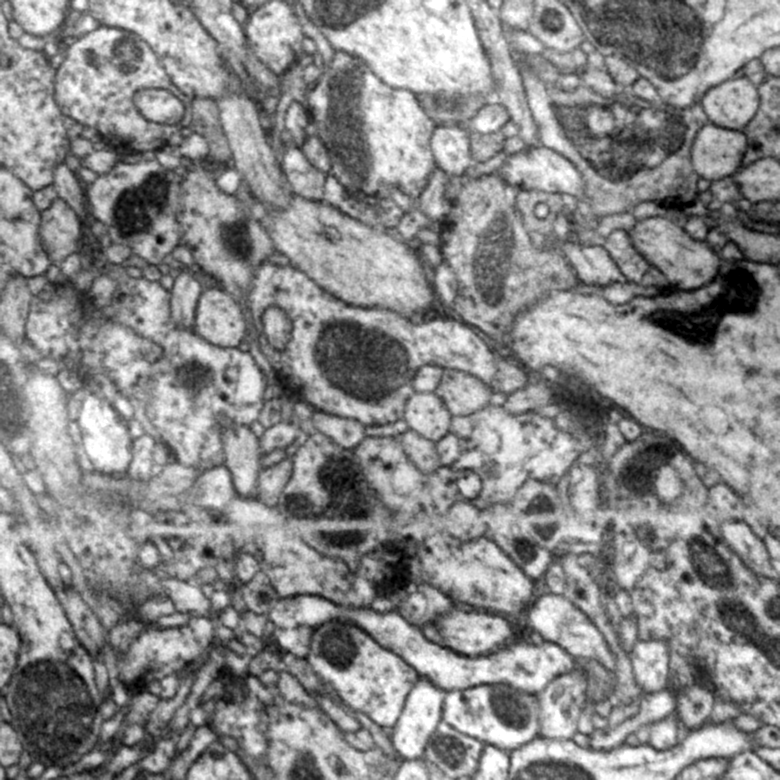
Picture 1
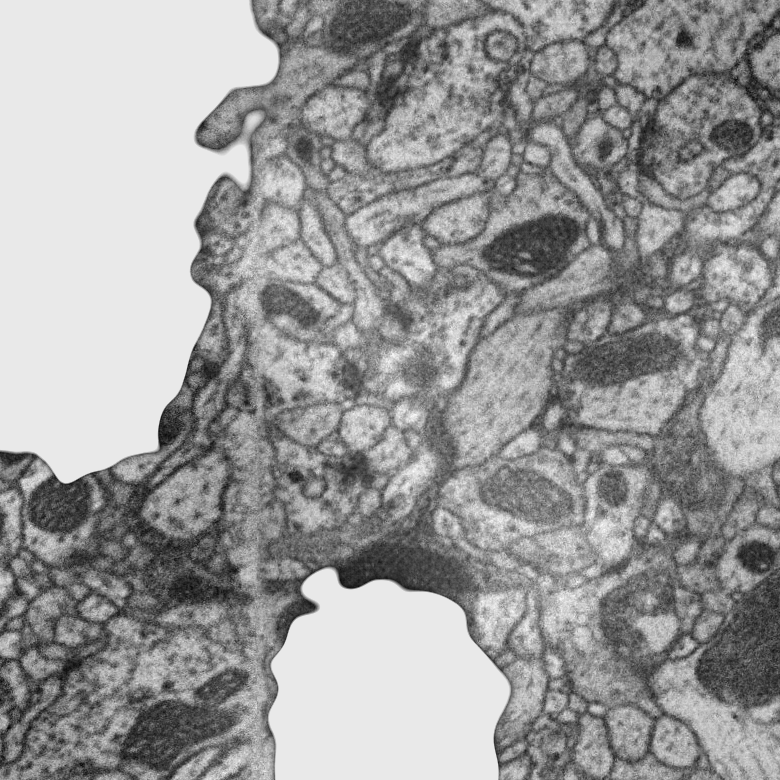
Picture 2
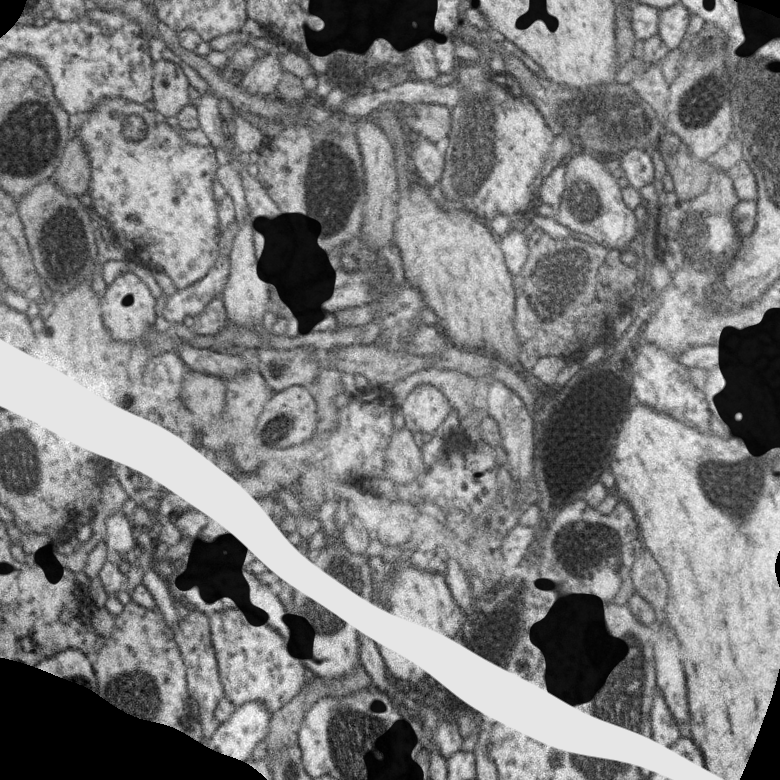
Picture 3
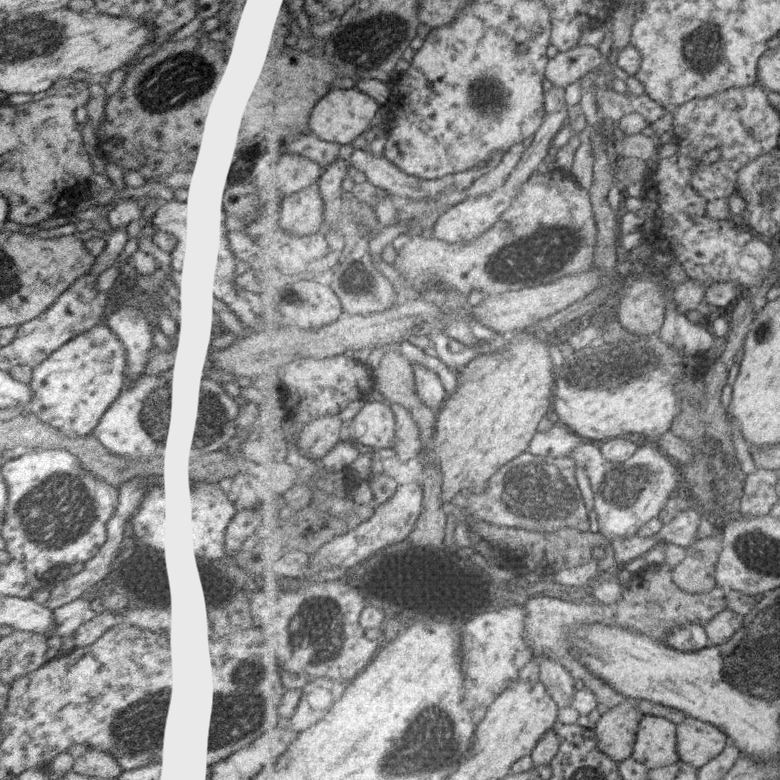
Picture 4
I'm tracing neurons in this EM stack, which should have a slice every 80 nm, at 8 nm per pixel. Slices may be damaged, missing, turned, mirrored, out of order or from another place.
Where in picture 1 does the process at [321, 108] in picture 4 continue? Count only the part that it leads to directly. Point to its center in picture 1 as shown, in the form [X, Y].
[110, 448]

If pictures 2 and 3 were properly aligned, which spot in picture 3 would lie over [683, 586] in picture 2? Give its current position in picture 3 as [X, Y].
[697, 189]

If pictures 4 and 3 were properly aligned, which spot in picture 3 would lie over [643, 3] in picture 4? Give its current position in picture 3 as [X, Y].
[142, 0]

